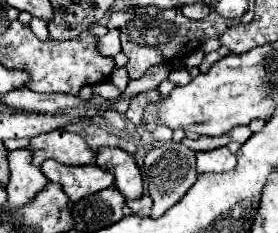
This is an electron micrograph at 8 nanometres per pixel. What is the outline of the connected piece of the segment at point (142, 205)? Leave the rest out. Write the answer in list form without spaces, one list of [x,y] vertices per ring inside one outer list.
[[[148,194],[136,198],[136,200],[126,200],[128,208],[132,210],[132,214],[136,216],[150,216],[150,210],[152,210],[152,198]]]

